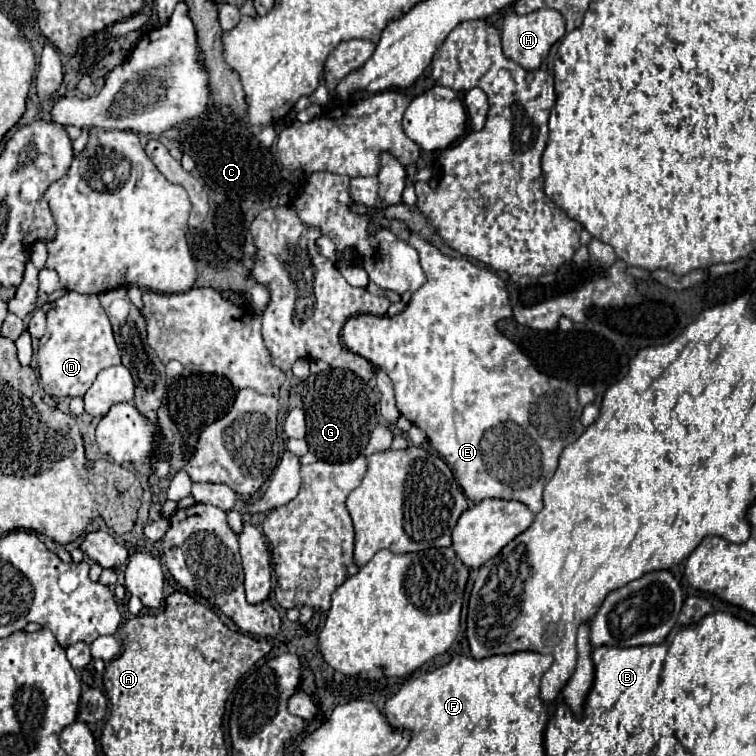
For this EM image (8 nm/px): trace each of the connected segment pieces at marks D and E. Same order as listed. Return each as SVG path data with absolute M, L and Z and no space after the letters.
M68 291L64 297L54 301L48 313L46 335L38 343L36 363L42 389L50 397L82 397L102 369L120 363L110 321L96 295Z
M412 235L408 243L420 255L420 265L428 277L426 285L420 287L408 307L394 317L370 313L350 317L342 327L342 345L390 375L398 411L428 433L432 447L446 459L470 501L478 503L494 497L516 499L538 513L544 507L544 483L554 475L562 449L574 443L584 431L576 385L540 373L530 359L496 329L498 319L512 315L504 279L488 267L444 255L420 235Z

